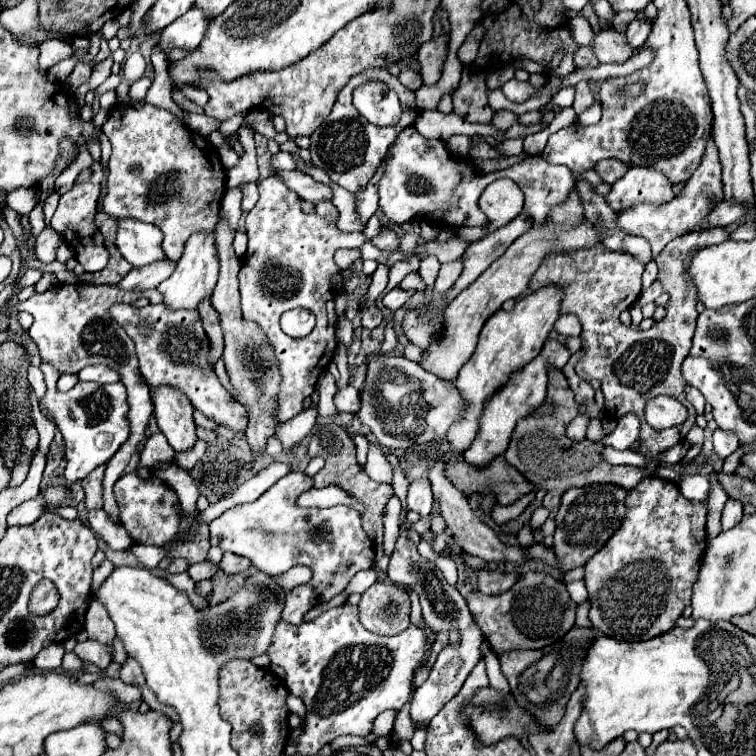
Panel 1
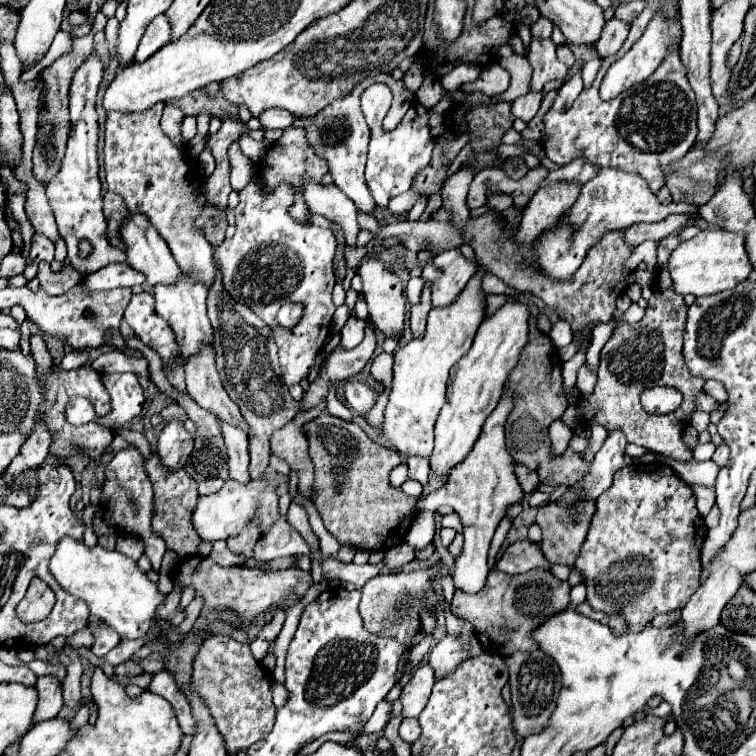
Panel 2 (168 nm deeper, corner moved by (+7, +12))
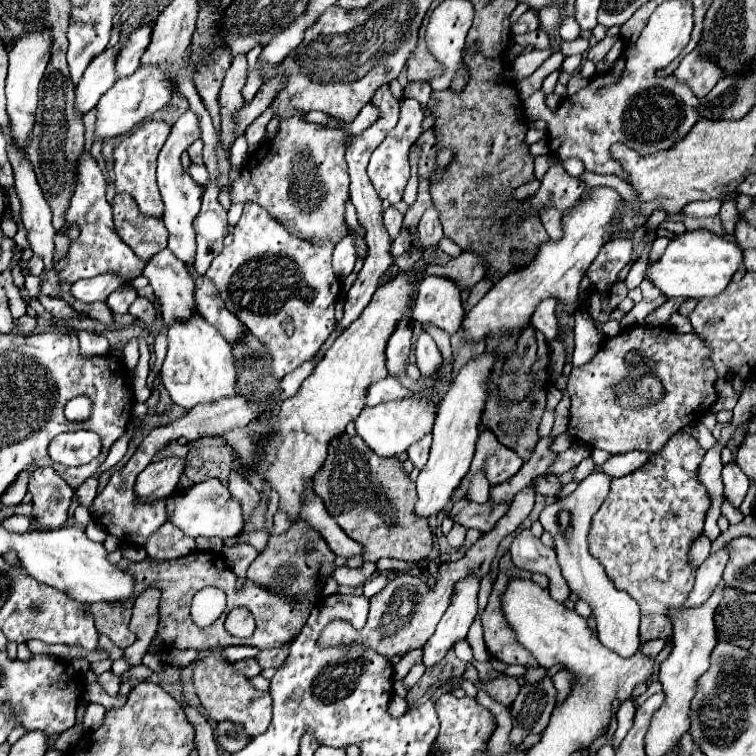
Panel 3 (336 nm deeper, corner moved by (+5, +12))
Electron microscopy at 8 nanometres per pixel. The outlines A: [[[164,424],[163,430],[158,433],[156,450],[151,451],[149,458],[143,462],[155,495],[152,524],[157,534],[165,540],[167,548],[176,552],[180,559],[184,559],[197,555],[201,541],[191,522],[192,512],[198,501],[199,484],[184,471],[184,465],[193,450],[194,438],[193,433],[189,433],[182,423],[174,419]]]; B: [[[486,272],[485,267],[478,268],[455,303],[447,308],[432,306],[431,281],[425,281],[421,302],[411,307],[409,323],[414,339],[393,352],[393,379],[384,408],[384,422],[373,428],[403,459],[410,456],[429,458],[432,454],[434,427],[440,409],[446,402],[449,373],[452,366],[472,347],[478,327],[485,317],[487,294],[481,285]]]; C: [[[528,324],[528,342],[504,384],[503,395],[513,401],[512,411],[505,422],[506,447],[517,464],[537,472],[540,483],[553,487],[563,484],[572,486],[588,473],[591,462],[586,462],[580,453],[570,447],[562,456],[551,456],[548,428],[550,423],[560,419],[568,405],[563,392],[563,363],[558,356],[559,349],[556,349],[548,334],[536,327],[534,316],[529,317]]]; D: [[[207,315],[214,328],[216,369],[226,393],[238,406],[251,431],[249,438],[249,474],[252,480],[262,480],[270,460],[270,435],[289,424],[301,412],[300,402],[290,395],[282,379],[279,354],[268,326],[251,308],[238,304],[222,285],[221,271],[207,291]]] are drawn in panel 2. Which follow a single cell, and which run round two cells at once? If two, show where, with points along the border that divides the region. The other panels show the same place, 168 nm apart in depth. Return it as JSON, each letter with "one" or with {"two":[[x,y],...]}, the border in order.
{"A":{"two":[[155,450],[163,467],[171,471],[183,469]]},"B":{"two":[[432,306],[427,312],[423,335],[414,339]]},"C":"one","D":"one"}

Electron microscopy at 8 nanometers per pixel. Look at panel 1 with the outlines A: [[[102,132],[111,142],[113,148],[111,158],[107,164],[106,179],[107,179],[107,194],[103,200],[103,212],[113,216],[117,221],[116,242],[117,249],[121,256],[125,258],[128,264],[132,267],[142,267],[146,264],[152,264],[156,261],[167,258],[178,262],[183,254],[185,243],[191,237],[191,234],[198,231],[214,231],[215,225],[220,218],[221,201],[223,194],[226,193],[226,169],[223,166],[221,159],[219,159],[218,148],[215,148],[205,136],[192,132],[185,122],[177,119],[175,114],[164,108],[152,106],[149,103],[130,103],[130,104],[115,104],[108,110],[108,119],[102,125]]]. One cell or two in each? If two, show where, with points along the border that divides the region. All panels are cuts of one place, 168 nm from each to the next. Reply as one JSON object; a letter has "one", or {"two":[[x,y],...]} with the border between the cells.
{"A":{"two":[[116,218],[129,216],[152,223],[162,233],[160,246],[165,256]]}}

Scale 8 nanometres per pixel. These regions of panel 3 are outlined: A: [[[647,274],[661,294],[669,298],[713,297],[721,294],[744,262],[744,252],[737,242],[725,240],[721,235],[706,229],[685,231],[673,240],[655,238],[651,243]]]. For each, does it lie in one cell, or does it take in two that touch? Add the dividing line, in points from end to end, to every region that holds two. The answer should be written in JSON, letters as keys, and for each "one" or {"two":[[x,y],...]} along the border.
{"A":{"two":[[671,240],[665,250],[648,268]]}}

